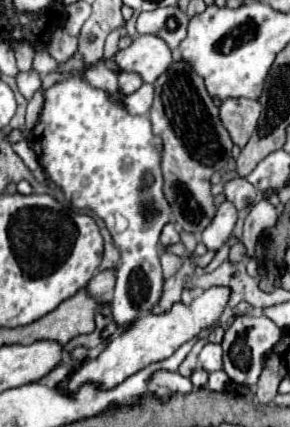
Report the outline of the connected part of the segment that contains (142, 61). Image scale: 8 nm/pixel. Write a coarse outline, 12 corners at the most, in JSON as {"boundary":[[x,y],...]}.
{"boundary":[[155,34],[119,50],[123,72],[155,82],[173,64],[173,52]]}

